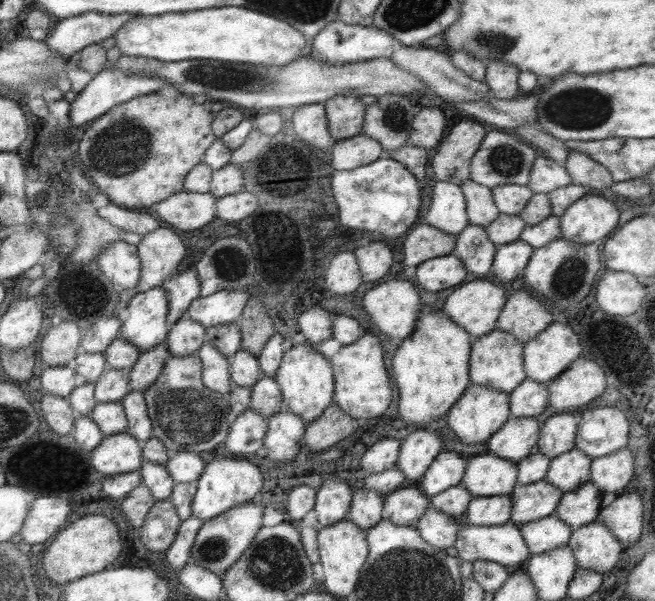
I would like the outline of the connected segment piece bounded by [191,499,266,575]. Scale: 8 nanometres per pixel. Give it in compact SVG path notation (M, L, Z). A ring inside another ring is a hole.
M259 499L246 501L234 506L234 508L229 508L221 515L213 516L210 520L204 521L196 535L191 558L200 566L215 572L217 575L224 573L251 546L257 532L263 527L262 515L265 506Z

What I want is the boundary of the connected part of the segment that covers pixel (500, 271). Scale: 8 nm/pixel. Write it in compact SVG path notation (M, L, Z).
M516 240L506 246L497 246L491 270L494 270L494 274L504 282L521 278L534 250L530 244L522 240Z

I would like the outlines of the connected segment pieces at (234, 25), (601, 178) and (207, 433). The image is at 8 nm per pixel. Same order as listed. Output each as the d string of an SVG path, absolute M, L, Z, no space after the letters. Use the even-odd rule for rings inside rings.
M241 6L208 8L200 12L138 15L115 35L126 56L146 57L164 62L212 59L231 63L284 66L302 56L307 38L293 24L262 11Z
M569 150L565 161L564 166L570 174L573 184L587 186L592 191L599 192L599 190L611 188L615 183L612 174L585 152Z
M170 354L157 379L143 390L147 411L153 424L153 436L159 438L166 445L170 454L174 454L176 451L195 453L212 451L227 439L231 425L228 423L228 414L231 412L229 394L214 392L208 388L203 383L202 373L203 364L200 357Z

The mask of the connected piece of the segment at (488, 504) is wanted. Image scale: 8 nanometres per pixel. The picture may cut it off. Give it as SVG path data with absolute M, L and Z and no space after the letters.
M511 495L473 497L466 514L470 524L501 525L511 519L513 502Z

